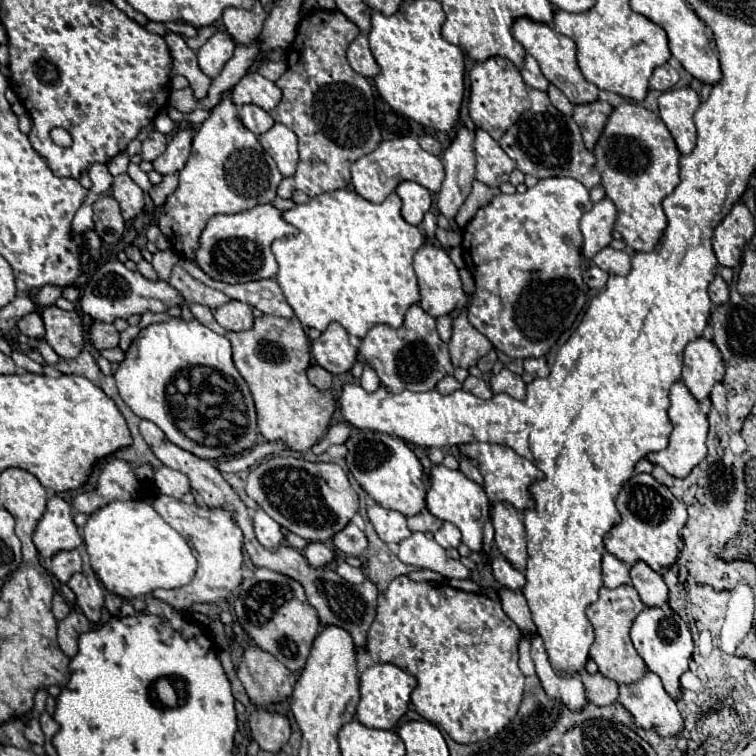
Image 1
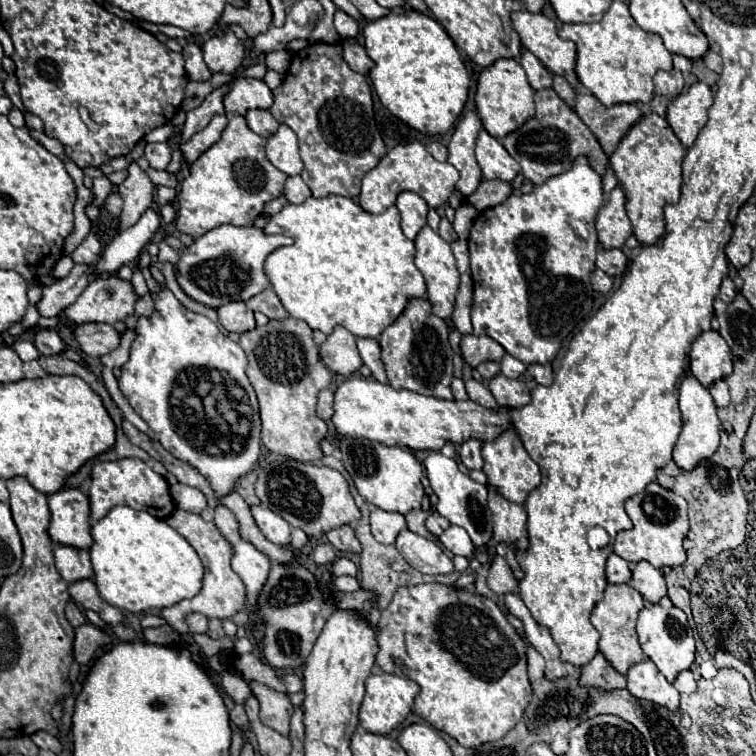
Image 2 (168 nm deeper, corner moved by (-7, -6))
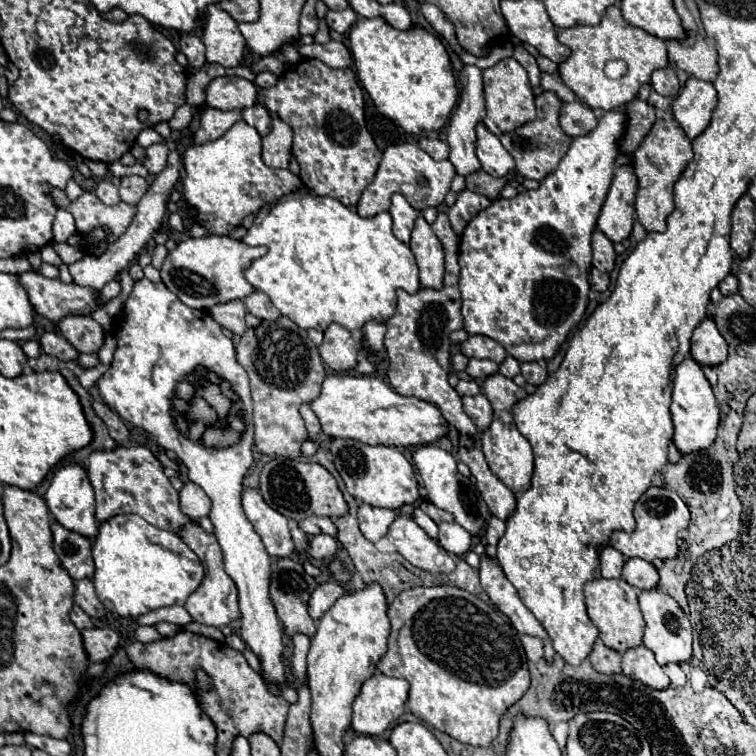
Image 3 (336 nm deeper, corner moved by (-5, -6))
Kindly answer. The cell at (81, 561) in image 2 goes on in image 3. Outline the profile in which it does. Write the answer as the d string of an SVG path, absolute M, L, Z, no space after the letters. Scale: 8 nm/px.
M57 521L51 523L51 531L53 531L55 553L61 559L63 567L69 571L69 575L75 581L93 577L95 565L93 565L93 557L91 557L91 539L65 529Z

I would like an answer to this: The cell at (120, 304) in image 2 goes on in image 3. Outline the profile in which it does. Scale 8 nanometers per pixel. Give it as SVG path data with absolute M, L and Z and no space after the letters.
M31 271L31 273L21 273L19 275L19 283L21 287L27 291L29 295L29 301L33 305L33 309L47 317L49 321L59 321L63 319L65 315L89 315L93 309L97 309L99 305L95 303L95 295L97 291L95 289L89 289L89 287L81 287L81 285L65 285L61 279L47 279L43 277L41 273L37 271Z

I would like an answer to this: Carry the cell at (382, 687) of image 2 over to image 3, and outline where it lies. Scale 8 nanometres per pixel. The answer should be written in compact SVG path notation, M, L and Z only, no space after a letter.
M375 671L373 677L369 677L355 703L353 703L353 721L351 727L357 735L381 735L393 721L397 721L403 715L403 707L407 701L407 693L409 693L409 683L405 679L397 679L397 677L387 677L381 671Z

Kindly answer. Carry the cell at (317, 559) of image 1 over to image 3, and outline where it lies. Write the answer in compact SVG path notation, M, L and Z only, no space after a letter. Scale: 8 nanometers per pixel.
M321 533L321 535L311 537L311 541L309 541L309 555L313 559L331 561L335 557L335 551L337 551L337 539L331 535Z

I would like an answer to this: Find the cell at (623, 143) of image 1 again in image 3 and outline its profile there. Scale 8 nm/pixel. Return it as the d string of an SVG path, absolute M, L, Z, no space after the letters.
M657 119L655 125L651 127L649 135L643 139L639 149L631 157L619 155L617 165L631 163L635 169L635 175L639 179L635 211L637 211L637 221L647 231L665 231L665 219L673 211L673 187L691 159L693 159L691 139L685 135L685 131L679 127L679 123L675 119L671 119L671 121Z

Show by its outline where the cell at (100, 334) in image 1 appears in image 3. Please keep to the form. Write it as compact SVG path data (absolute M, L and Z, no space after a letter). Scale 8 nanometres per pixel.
M67 315L55 327L79 353L97 353L103 345L103 329L89 315Z

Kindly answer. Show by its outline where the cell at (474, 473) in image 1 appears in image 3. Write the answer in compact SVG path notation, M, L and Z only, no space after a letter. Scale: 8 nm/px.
M439 213L435 223L431 225L435 235L439 237L443 251L445 251L445 281L443 289L425 289L421 287L417 293L407 293L403 289L397 291L399 303L395 315L387 321L387 333L385 333L385 349L389 357L389 383L391 387L407 397L417 397L421 401L433 403L439 407L443 417L457 427L461 433L459 443L465 447L471 447L471 435L477 433L473 427L473 421L467 417L467 413L461 407L459 393L447 383L449 375L449 335L457 329L463 329L463 315L461 315L461 295L459 295L459 265L457 265L457 245L459 237L455 235L447 213Z

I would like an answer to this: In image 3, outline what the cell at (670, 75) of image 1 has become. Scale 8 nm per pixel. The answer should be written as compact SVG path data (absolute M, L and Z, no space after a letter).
M671 67L653 71L651 85L663 97L677 97L677 93L679 93L679 79L677 79L675 69L671 69Z

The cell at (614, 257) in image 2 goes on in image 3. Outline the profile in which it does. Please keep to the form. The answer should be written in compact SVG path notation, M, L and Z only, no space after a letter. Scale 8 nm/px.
M597 229L593 233L591 247L593 247L593 267L597 267L599 271L605 271L605 273L611 273L613 267L615 267L613 243Z

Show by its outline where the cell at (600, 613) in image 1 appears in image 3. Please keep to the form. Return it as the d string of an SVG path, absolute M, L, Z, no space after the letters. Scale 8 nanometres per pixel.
M593 579L589 583L585 583L583 587L585 591L585 603L587 603L587 613L591 617L591 621L597 625L599 629L599 637L603 639L603 643L619 653L625 653L629 647L637 647L641 645L643 639L643 629L645 629L645 621L637 603L637 591L635 587L631 587L625 579Z

